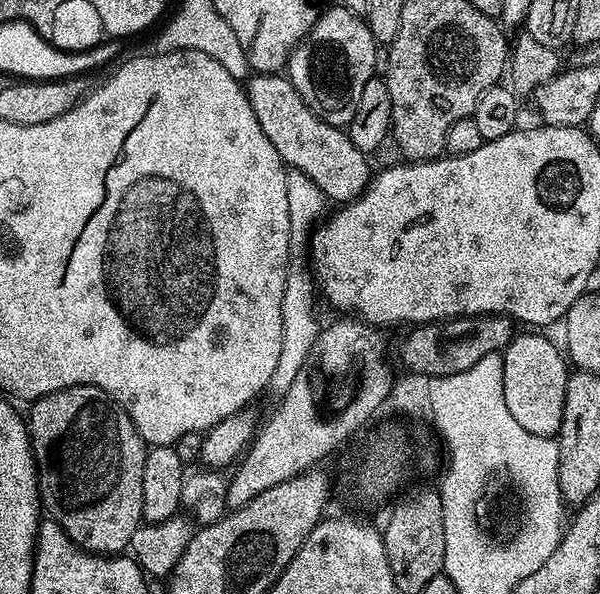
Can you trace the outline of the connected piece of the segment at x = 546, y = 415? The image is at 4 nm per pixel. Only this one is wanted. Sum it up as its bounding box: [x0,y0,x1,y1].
[503,331,571,437]

